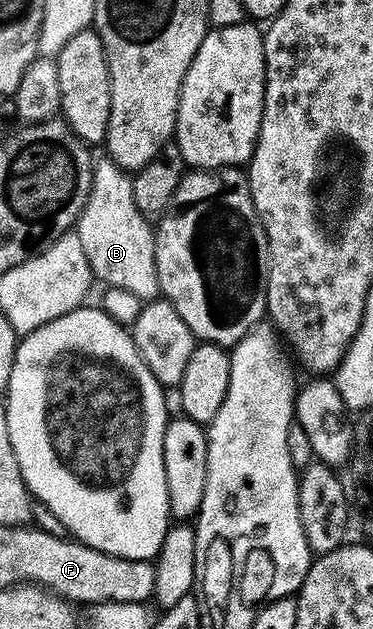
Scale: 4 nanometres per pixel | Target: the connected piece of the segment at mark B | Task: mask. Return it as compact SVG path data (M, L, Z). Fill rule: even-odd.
M109 157L94 164L93 181L86 205L79 215L75 230L81 238L92 276L106 286L136 293L139 299L150 301L160 294L155 261L155 237L152 224L137 209L133 201L132 178Z

